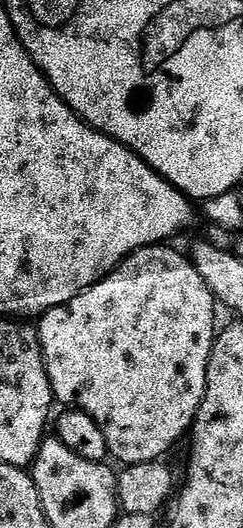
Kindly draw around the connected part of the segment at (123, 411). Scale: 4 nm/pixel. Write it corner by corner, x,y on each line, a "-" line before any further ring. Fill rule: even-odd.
163,243
146,245
142,249
137,249
113,273
108,273
102,280
89,285
68,303
52,307
47,313
41,314
36,325
38,341
42,344
42,362
46,365
46,374
50,380
50,389
54,392
55,402
59,406
62,404
62,407
79,409
81,413
88,414
98,424
98,430
104,435
109,456
122,461
123,466
139,465
165,458
165,453
182,436
185,438
191,432
194,419
198,416
198,408
202,406
202,400
206,394
208,363
216,336
216,328
214,329
216,302
212,291
208,291
208,283
200,279
200,271
196,271
189,256
185,252
177,253
176,250
169,249
170,247
169,244

